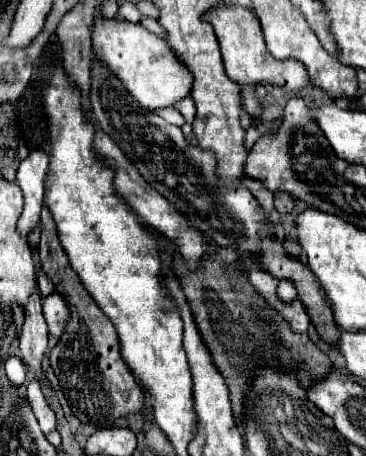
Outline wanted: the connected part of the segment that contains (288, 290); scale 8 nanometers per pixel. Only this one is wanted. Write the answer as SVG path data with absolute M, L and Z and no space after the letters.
M282 279L280 285L278 285L278 297L284 299L284 301L292 301L296 295L298 295L298 293L296 293L294 283L292 283L290 279Z

